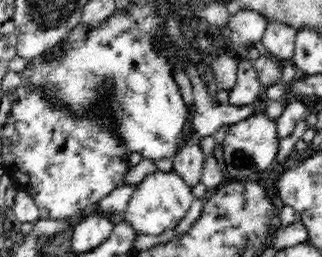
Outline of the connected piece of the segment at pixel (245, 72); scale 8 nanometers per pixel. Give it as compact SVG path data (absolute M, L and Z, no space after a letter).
M241 53L237 54L237 73L234 86L229 90L228 104L248 106L261 101L264 86L258 80L254 61Z

